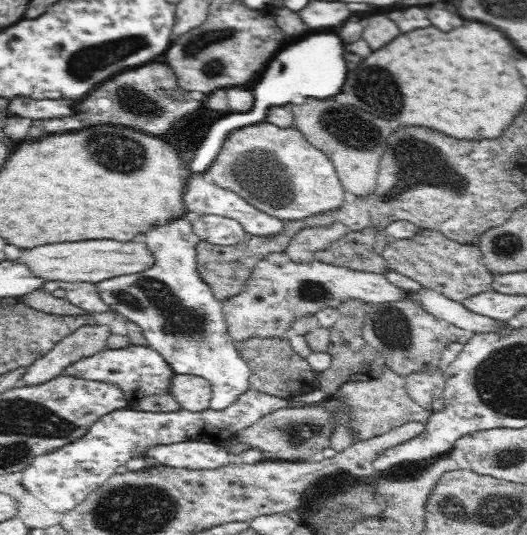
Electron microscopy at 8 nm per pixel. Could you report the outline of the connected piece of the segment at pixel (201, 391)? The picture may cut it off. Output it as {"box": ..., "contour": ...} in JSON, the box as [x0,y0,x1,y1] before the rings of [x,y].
{"box":[170,374,211,412],"contour":[[[174,374],[170,378],[170,394],[179,408],[189,412],[207,410],[210,407],[211,389],[201,377]]]}

